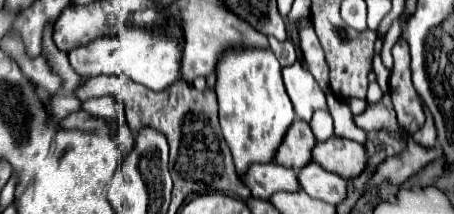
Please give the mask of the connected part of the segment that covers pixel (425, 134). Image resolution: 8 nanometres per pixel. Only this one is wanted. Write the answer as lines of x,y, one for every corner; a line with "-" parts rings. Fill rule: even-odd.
424,106
424,112
426,112
426,122
424,122
424,126
422,126
416,134
412,134
412,138
414,138
418,144
422,144
422,146
432,148
432,146
436,144
436,126
434,126
432,114
428,114
428,108
426,108
426,106

